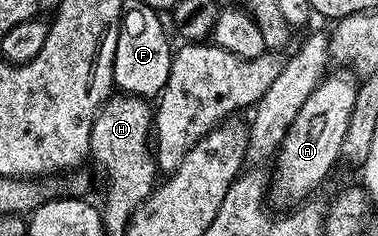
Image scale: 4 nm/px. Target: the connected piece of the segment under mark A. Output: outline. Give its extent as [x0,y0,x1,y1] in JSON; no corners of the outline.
[269,69,359,209]

